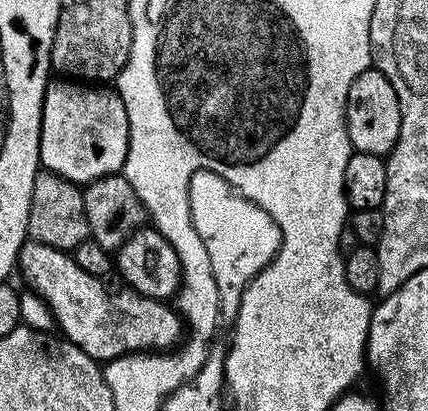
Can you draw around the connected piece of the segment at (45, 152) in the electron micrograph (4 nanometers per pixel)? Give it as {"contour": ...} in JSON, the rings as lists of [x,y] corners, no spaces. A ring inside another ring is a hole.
{"contour":[[[54,78],[47,83],[46,97],[42,103],[41,167],[79,186],[85,186],[101,176],[121,173],[126,163],[126,152],[130,148],[130,123],[124,102],[117,91],[101,92],[98,88],[101,87],[87,86],[69,78]]]}

